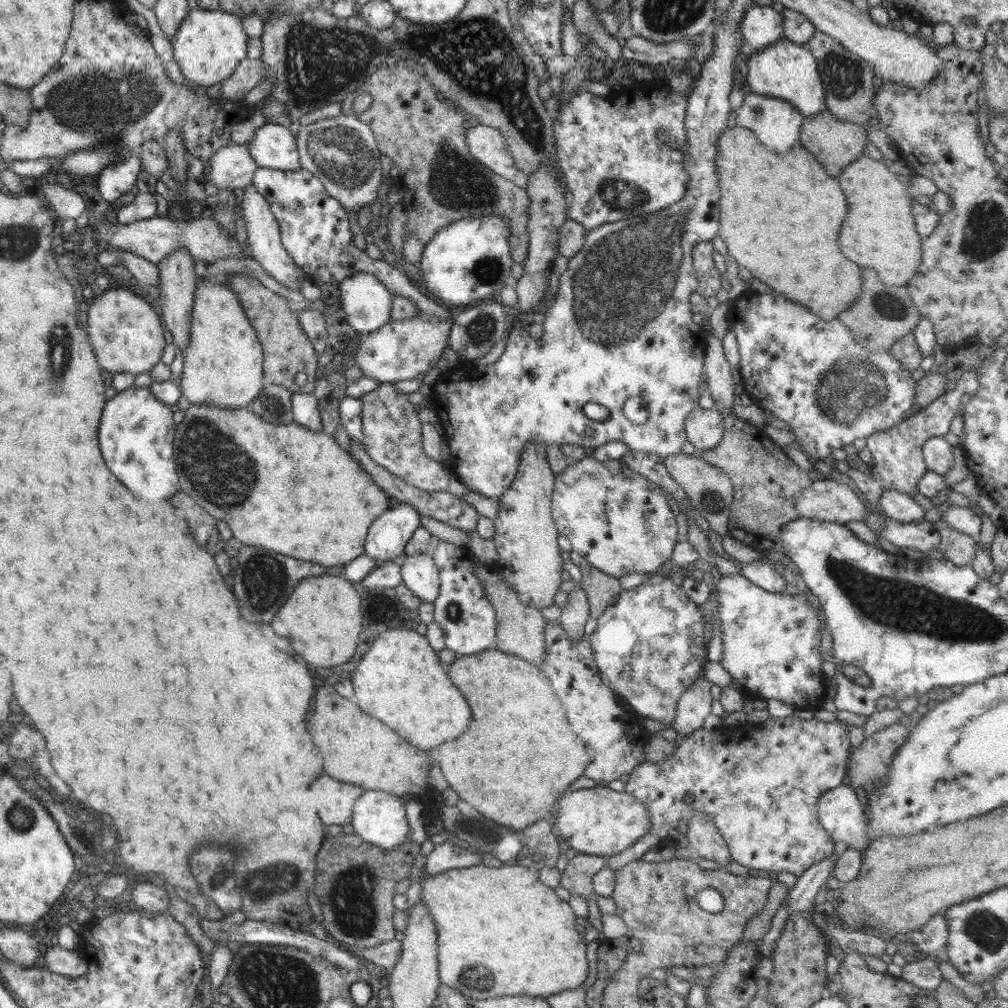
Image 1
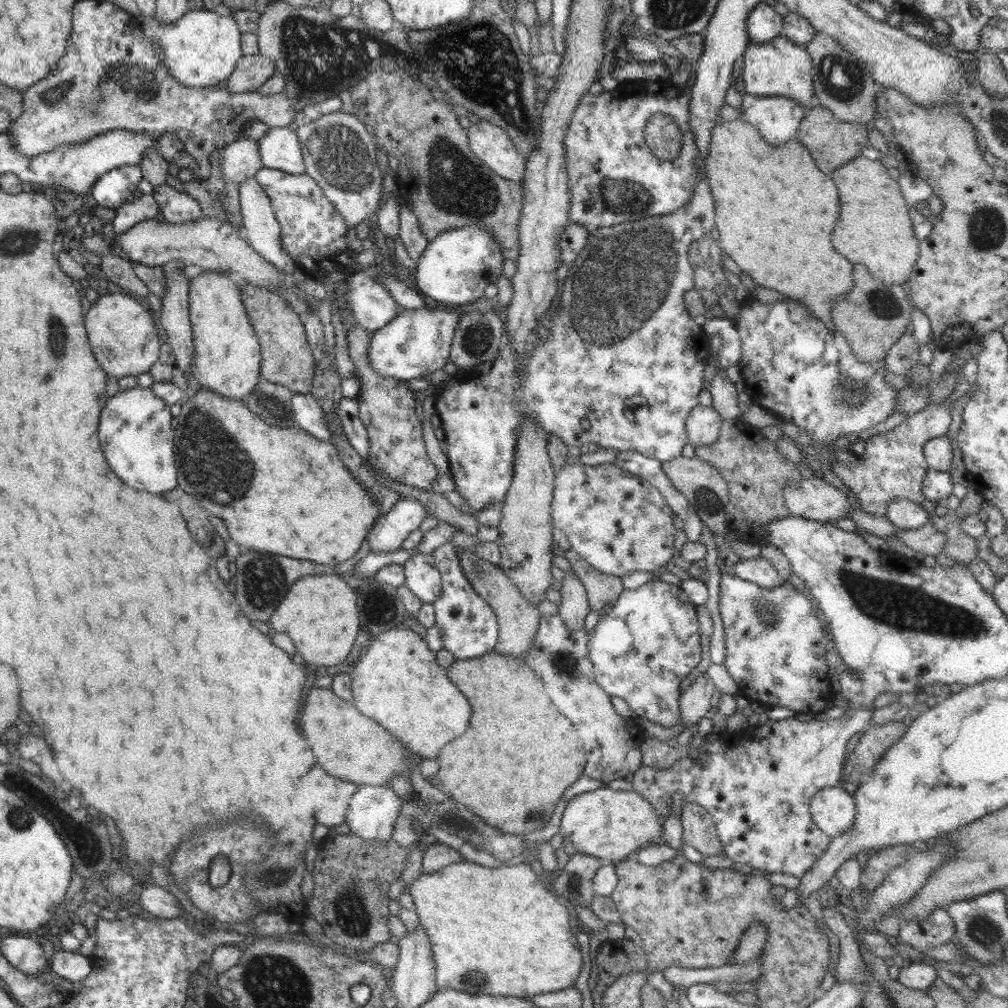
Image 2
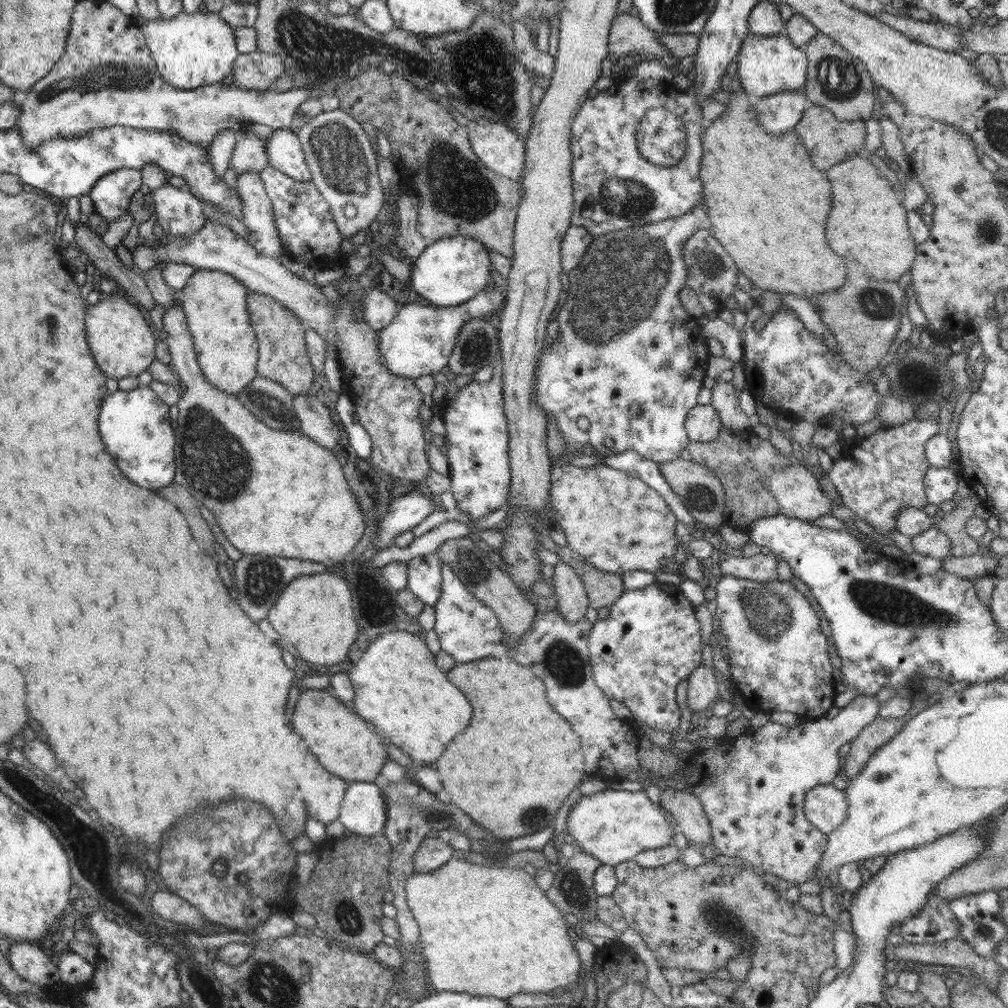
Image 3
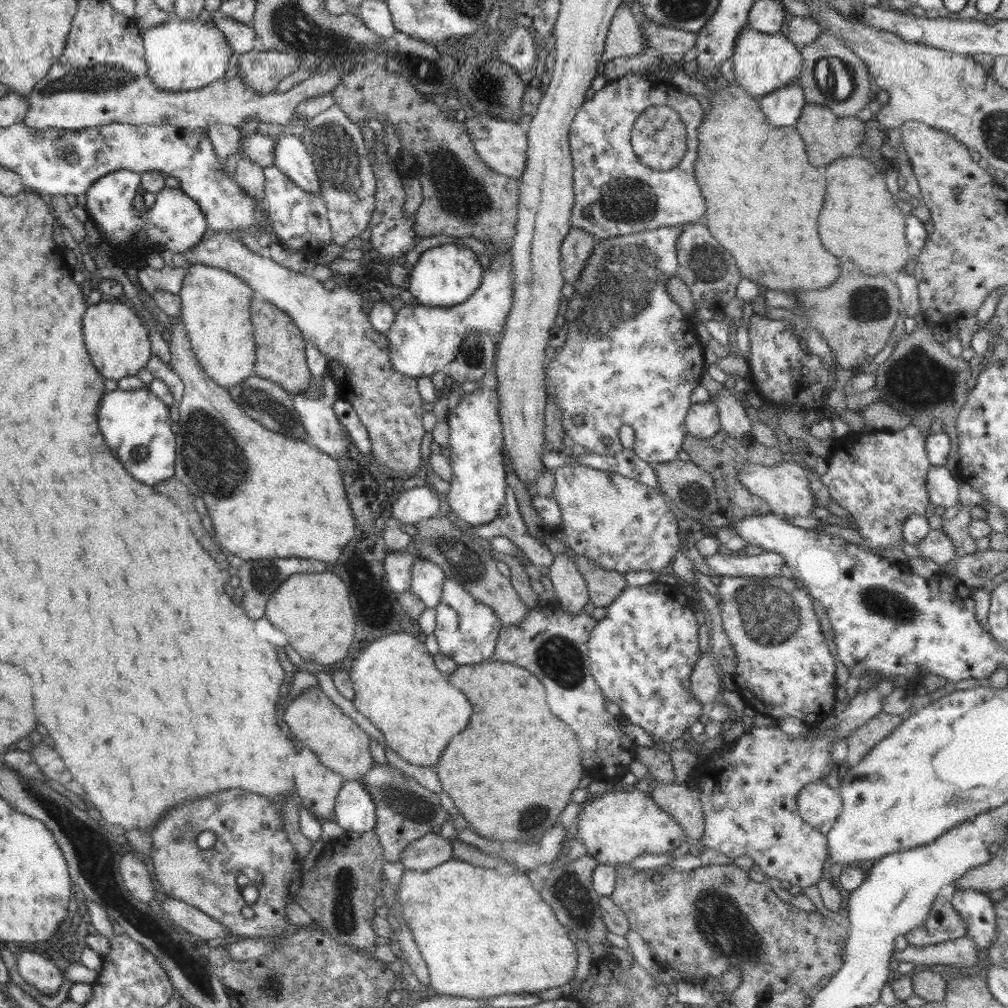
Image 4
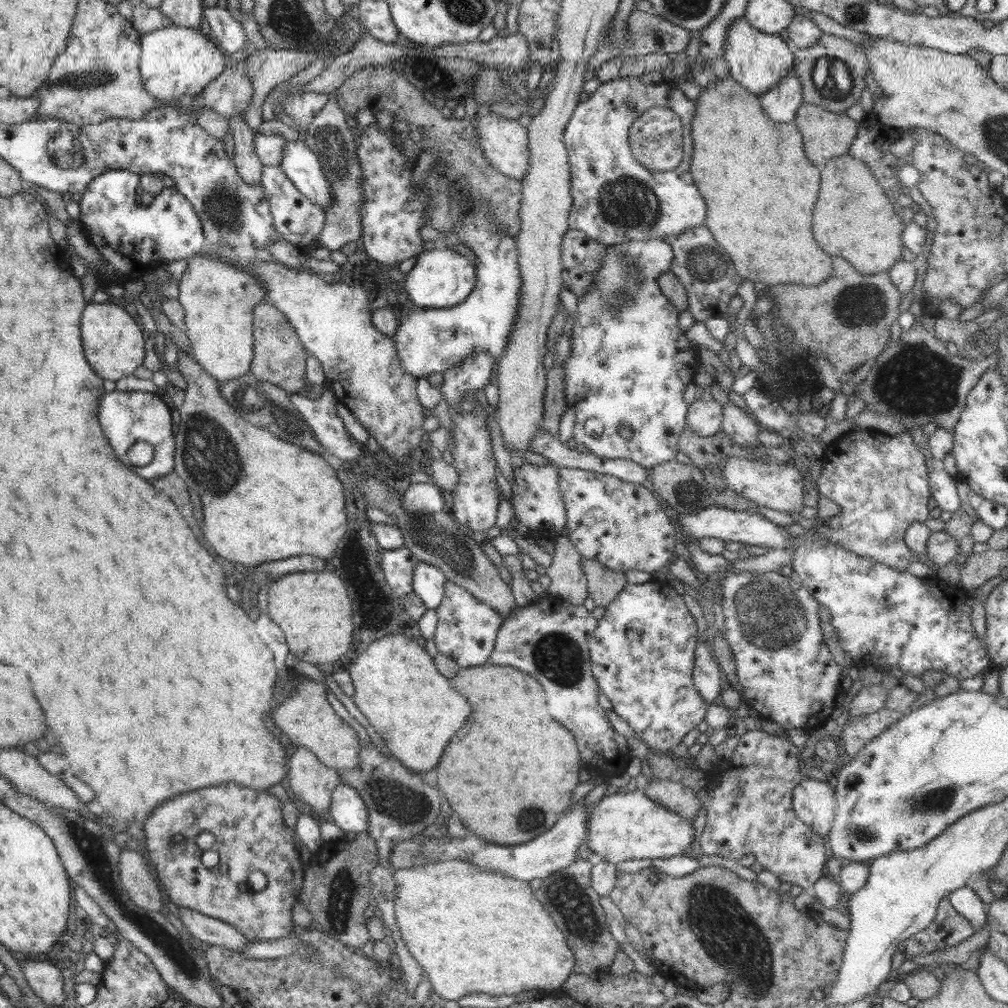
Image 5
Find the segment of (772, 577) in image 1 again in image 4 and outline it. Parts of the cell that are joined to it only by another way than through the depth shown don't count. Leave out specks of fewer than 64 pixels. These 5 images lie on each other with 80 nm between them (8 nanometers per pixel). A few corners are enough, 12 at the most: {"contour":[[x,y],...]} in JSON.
{"contour":[[772,551],[704,557],[715,578],[773,577],[786,566]]}

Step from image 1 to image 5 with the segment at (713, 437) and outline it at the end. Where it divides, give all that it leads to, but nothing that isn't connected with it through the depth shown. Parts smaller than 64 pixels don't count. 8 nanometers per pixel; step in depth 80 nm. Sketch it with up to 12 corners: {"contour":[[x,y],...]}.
{"contour":[[708,395],[689,405],[686,424],[700,436],[721,430],[721,404]]}

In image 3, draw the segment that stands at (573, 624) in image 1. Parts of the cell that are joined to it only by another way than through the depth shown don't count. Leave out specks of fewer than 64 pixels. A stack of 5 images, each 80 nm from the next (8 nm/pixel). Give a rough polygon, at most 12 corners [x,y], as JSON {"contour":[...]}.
{"contour":[[565,562],[552,577],[557,611],[570,622],[584,619],[589,598]]}

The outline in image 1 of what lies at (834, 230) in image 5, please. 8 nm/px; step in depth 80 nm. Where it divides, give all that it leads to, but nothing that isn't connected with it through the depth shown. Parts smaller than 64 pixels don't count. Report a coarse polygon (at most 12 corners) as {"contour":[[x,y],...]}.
{"contour":[[864,154],[838,182],[842,254],[906,287],[921,260],[912,198]]}

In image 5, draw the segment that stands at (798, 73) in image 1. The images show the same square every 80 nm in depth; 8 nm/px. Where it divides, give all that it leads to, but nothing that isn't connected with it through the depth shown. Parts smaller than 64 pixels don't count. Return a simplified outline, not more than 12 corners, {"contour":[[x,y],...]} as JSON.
{"contour":[[745,17],[727,29],[730,77],[765,93],[794,70],[790,42]]}

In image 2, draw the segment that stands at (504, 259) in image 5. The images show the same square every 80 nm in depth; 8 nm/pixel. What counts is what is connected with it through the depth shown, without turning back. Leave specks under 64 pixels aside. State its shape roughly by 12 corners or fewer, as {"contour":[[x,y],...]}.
{"contour":[[459,308],[404,309],[371,333],[370,366],[401,382],[447,363]]}

